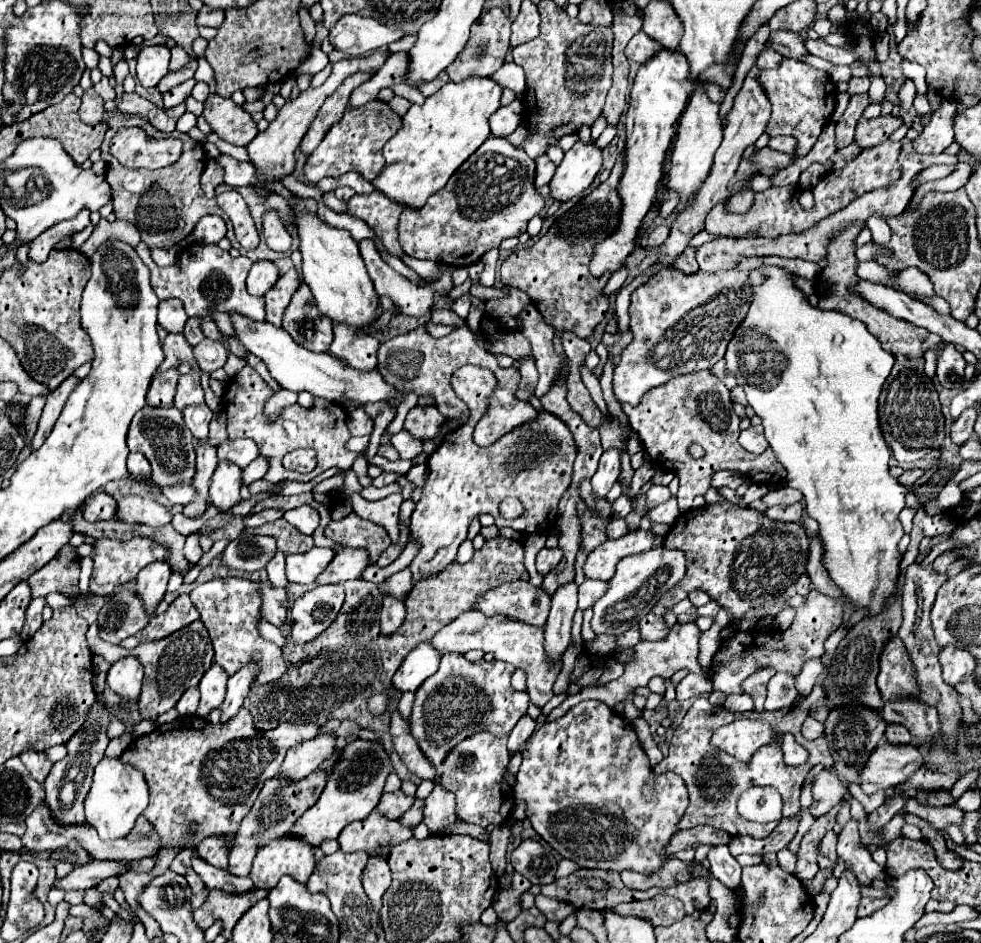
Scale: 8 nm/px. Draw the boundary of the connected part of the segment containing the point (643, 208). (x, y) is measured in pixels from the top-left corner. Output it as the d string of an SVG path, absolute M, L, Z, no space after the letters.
M661 49L655 53L655 57L647 63L643 63L637 71L635 85L631 89L629 109L625 113L625 125L627 125L627 145L625 145L625 173L621 177L619 193L623 201L621 211L621 225L617 233L609 235L605 241L597 243L595 257L591 261L591 273L601 275L605 271L617 271L623 267L625 257L635 249L635 237L641 227L641 219L649 211L649 207L655 203L655 195L659 191L659 179L663 179L663 161L665 153L671 145L671 139L677 133L677 123L681 113L687 107L687 101L693 93L689 85L685 85L689 65L687 57L679 51Z

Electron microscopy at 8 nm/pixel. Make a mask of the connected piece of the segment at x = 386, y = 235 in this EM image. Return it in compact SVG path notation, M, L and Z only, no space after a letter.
M373 191L371 195L353 195L347 201L347 213L363 219L373 229L385 251L399 259L405 255L397 241L397 221L401 211L403 205L381 191Z

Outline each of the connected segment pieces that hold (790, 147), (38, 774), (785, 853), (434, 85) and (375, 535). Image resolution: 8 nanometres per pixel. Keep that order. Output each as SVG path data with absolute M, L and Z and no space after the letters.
M781 135L781 137L773 137L769 141L769 147L773 147L775 151L781 151L781 153L787 153L789 157L795 157L795 149L797 149L797 141L793 137L787 137L787 135Z
M27 749L27 751L23 751L21 755L19 755L19 759L23 761L23 765L27 767L27 771L31 773L31 777L35 777L37 781L45 781L45 777L47 777L47 773L49 773L49 769L51 769L51 761L49 759L45 759L45 755L43 753L39 753L39 751L35 751L35 749Z
M787 848L777 853L778 865L787 873L794 874L797 857Z
M441 71L441 73L439 73L435 79L433 79L433 81L427 81L425 85L421 83L421 87L419 87L419 89L421 89L421 93L423 93L425 97L429 97L429 95L433 95L435 91L439 91L439 89L441 89L441 87L443 87L447 81L449 81L447 73L445 73L445 71Z
M353 511L339 521L331 521L325 527L325 537L333 539L345 547L367 549L371 563L375 563L377 557L391 545L391 539L389 539L385 527L381 527L373 521L365 521Z

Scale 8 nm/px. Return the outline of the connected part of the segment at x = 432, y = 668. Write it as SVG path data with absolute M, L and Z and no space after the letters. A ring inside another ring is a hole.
M431 641L417 643L405 657L397 673L393 675L393 685L397 691L417 691L417 687L439 669L441 651L431 645Z

